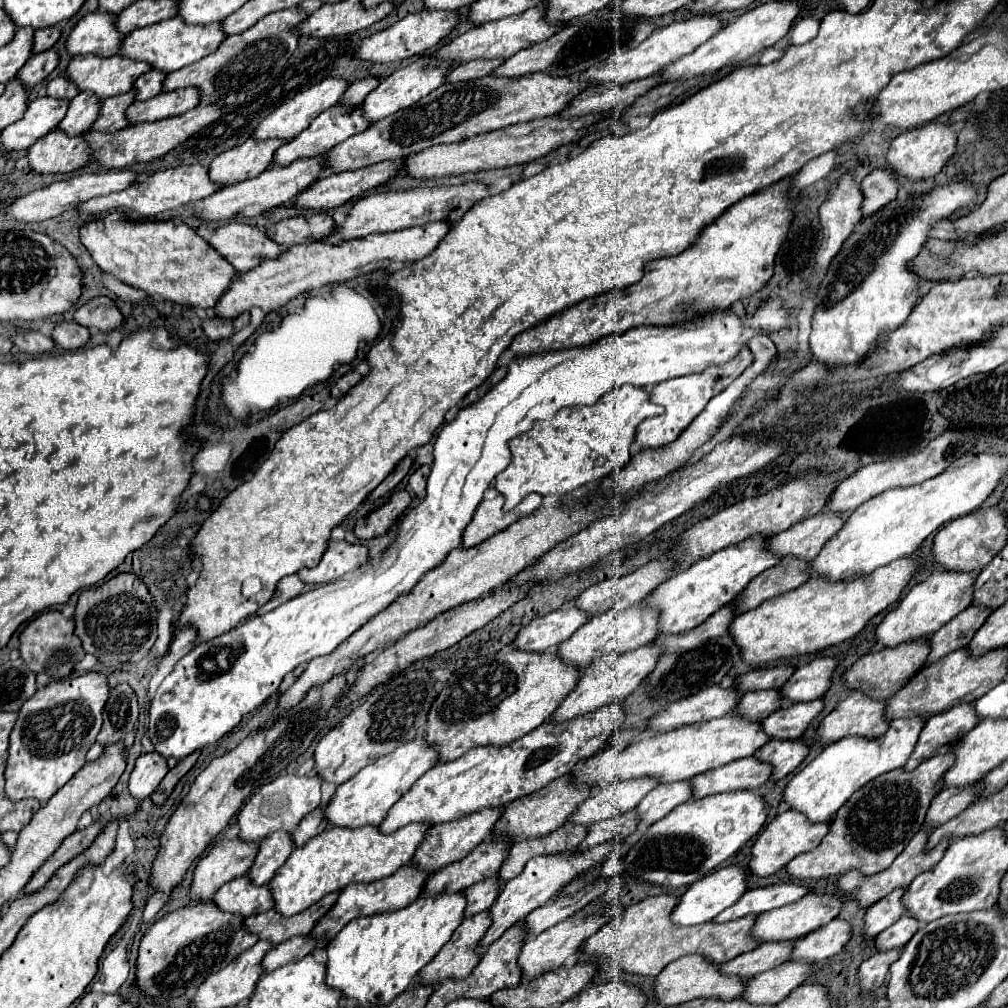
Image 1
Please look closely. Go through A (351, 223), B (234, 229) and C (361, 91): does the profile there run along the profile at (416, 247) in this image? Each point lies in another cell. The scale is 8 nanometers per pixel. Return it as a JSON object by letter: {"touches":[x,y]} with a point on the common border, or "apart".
{"A":{"touches":[385,232]},"B":{"touches":[261,262]},"C":"apart"}

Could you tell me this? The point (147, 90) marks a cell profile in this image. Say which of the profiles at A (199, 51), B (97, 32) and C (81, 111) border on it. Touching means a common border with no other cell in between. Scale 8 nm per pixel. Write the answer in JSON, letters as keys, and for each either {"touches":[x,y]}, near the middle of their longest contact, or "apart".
{"A":{"touches":[158,70]},"B":"apart","C":"apart"}

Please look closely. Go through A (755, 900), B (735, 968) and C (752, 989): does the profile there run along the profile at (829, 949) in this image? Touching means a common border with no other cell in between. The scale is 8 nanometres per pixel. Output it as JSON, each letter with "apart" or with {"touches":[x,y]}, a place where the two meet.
{"A":"apart","B":{"touches":[791,950]},"C":{"touches":[801,961]}}

